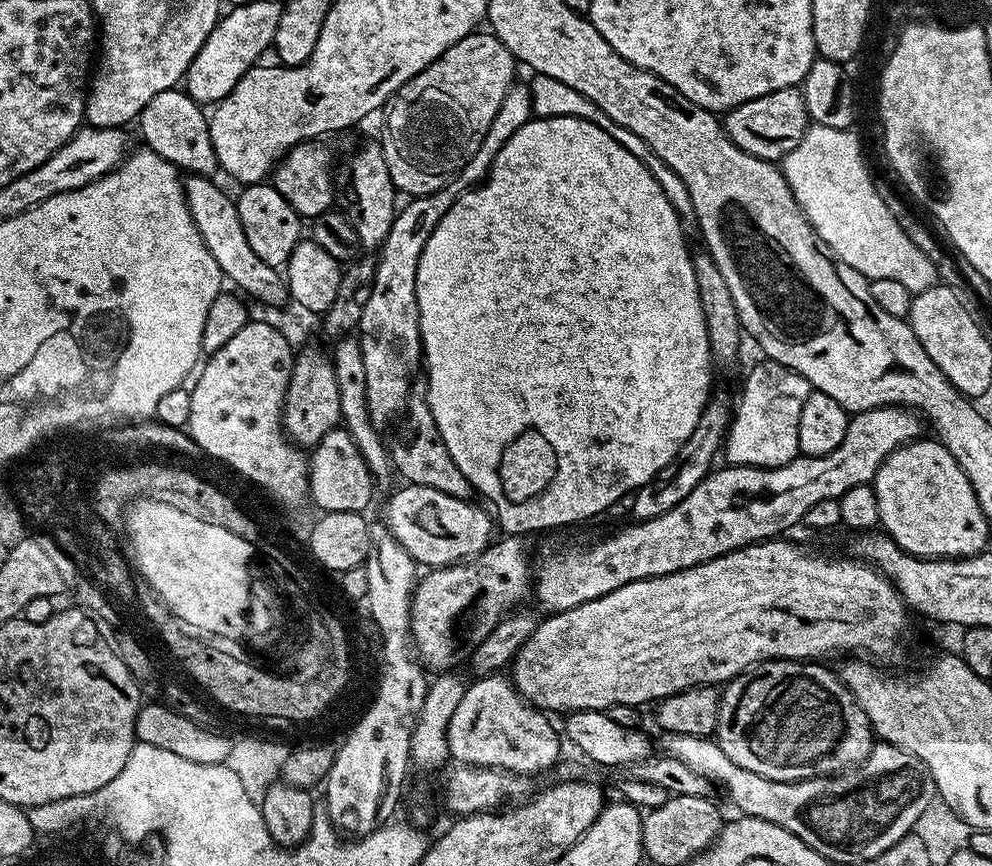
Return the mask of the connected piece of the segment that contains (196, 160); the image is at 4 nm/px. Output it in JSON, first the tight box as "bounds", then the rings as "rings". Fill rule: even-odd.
{"bounds":[138,87,220,178],"rings":[[[179,87],[162,90],[162,94],[154,94],[154,98],[146,102],[138,117],[140,136],[144,139],[141,141],[147,148],[154,150],[154,154],[166,158],[166,162],[188,176],[212,178],[217,175],[220,163],[218,154],[214,154],[214,142],[210,142],[208,121],[205,109]]]}

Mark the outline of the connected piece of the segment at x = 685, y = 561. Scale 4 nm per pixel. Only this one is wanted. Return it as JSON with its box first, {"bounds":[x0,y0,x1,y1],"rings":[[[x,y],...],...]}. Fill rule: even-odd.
{"bounds":[534,404,922,614],"rings":[[[897,404],[871,408],[855,413],[849,419],[846,438],[842,438],[842,442],[834,450],[830,450],[830,454],[801,454],[777,468],[751,468],[737,464],[717,467],[709,472],[705,480],[698,482],[698,486],[694,486],[694,490],[690,490],[690,494],[686,494],[686,498],[682,498],[682,502],[678,502],[674,510],[666,510],[666,514],[658,514],[658,518],[631,522],[625,528],[610,533],[605,540],[596,540],[585,548],[580,544],[568,544],[565,548],[556,548],[553,552],[546,553],[540,561],[537,559],[534,564],[534,600],[536,596],[540,603],[539,611],[544,611],[544,614],[565,612],[574,606],[594,602],[594,598],[602,598],[618,590],[618,586],[674,574],[684,568],[710,562],[736,548],[743,548],[745,544],[758,544],[761,540],[771,540],[781,534],[788,534],[795,524],[799,525],[803,521],[810,506],[815,506],[817,502],[839,500],[853,486],[872,484],[876,471],[893,450],[921,439],[920,424],[922,428],[922,420],[917,413],[899,408]]]}

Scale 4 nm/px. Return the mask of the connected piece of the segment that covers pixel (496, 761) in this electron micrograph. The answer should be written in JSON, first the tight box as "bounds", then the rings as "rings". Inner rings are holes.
{"bounds":[448,675,562,777],"rings":[[[507,675],[481,676],[473,679],[454,710],[448,727],[448,755],[457,765],[474,768],[501,768],[519,776],[535,777],[536,772],[555,769],[560,756],[562,736],[541,709],[520,695]]]}

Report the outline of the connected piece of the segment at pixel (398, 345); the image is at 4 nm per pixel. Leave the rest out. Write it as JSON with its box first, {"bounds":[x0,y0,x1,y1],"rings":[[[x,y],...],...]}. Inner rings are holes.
{"bounds":[358,83,533,426],"rings":[[[513,83],[506,98],[502,98],[502,106],[498,106],[498,114],[494,114],[494,122],[490,122],[490,130],[486,130],[482,146],[474,150],[474,158],[470,158],[470,162],[466,162],[466,166],[462,166],[462,170],[438,190],[409,199],[408,205],[405,208],[403,205],[392,219],[390,234],[386,234],[384,243],[378,249],[374,290],[370,290],[370,298],[362,310],[358,325],[358,339],[366,366],[366,402],[369,417],[376,426],[383,426],[391,420],[399,421],[405,415],[408,395],[414,387],[412,375],[422,368],[424,343],[420,337],[416,279],[422,250],[430,234],[434,234],[434,226],[442,222],[446,210],[454,206],[462,193],[487,180],[492,163],[498,158],[498,150],[502,150],[502,146],[533,119],[531,87],[520,83]]]}

